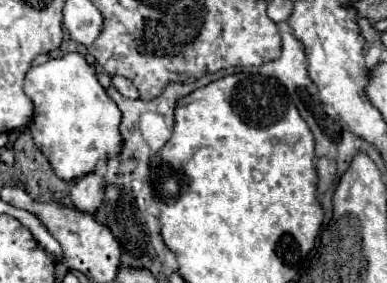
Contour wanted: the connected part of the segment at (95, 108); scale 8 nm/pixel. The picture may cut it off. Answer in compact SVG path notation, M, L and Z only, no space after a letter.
M67 53L33 67L25 77L25 95L35 103L35 113L29 125L33 141L59 179L81 179L93 173L99 163L107 163L121 153L121 111L97 81L95 67L89 65L83 55Z

